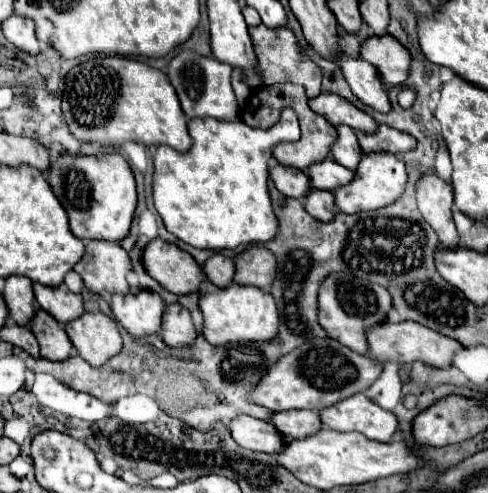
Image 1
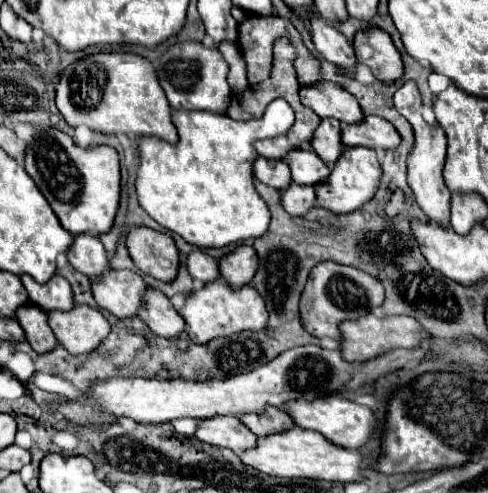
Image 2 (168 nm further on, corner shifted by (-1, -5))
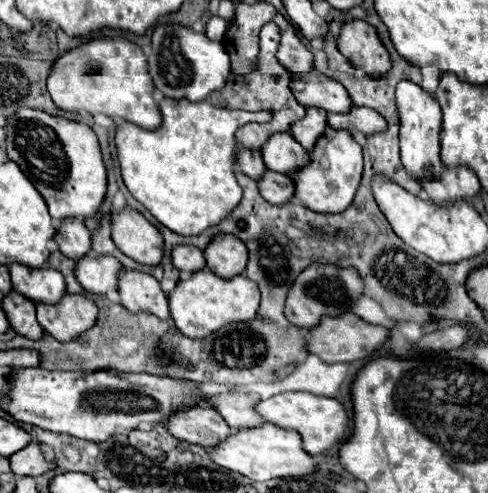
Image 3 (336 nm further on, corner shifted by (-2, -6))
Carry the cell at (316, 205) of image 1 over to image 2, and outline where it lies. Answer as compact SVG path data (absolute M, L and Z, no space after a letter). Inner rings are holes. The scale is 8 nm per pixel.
M291 184L281 194L281 206L291 214L291 216L303 216L311 206L315 206L315 188L311 186L299 186Z

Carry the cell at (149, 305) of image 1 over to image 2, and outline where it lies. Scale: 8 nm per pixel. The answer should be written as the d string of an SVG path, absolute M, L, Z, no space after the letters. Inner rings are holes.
M107 270L101 274L101 278L91 282L91 292L93 298L97 300L99 308L109 310L117 318L129 318L129 316L139 316L143 306L141 306L141 296L145 290L145 282L141 276L133 270Z

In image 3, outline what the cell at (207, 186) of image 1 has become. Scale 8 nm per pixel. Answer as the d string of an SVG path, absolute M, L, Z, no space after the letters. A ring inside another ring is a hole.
M162 99L160 101L162 111L162 127L156 131L140 129L132 123L118 125L116 131L116 147L118 147L118 159L124 183L134 199L138 199L164 227L170 231L190 237L200 235L208 227L218 225L222 219L228 217L236 209L236 203L240 203L242 187L236 181L234 165L236 165L236 131L250 123L250 121L270 121L272 111L260 111L260 113L248 113L248 111L232 111L214 107L210 101L200 103L188 103L188 99Z

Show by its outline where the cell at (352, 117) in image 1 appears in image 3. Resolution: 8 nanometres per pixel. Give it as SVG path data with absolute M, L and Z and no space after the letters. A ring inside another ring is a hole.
M310 71L304 75L292 75L292 93L302 107L322 107L328 113L348 113L354 103L348 99L348 91L334 79L324 77L322 73Z

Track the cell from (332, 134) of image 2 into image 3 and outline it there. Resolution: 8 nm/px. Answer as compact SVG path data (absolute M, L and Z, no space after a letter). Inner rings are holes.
M308 109L306 117L292 125L292 135L302 147L312 151L312 147L316 145L316 139L320 139L320 135L326 131L326 127L328 127L326 111L322 111L322 109Z

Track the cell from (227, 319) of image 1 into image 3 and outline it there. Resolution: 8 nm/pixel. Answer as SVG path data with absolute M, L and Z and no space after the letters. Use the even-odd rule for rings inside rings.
M202 269L186 279L180 279L176 289L168 295L168 301L176 327L190 339L204 339L228 323L254 319L260 307L260 291L256 283L252 283L244 275L224 281L212 271Z

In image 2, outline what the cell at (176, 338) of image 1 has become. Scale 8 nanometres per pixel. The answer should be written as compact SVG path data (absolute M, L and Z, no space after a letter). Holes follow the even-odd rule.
M151 286L143 294L141 318L157 336L163 338L173 338L185 330L185 322L173 308L169 298L161 290Z

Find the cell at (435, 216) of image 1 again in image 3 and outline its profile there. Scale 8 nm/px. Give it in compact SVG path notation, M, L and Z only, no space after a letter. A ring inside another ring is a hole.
M400 81L396 87L396 107L400 113L402 165L414 179L436 179L442 175L440 163L440 107L420 85Z

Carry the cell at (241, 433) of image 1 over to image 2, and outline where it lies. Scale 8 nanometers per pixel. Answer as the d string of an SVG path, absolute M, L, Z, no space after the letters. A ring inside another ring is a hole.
M215 416L199 422L195 438L213 446L229 448L235 454L239 454L239 450L249 450L257 440L255 434L251 434L235 416Z

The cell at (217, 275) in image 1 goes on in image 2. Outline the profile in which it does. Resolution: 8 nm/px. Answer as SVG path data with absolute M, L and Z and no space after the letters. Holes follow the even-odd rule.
M193 250L187 256L187 270L193 276L193 280L197 282L211 282L215 278L221 278L219 268L217 268L217 260L211 258L209 254L205 254L203 250Z

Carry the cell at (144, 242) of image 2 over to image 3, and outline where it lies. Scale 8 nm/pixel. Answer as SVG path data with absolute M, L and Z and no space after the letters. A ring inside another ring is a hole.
M130 207L112 217L112 239L126 257L140 265L158 265L164 257L162 233Z

